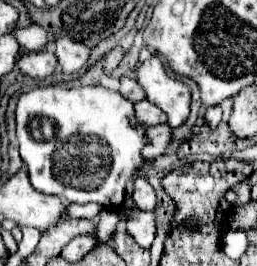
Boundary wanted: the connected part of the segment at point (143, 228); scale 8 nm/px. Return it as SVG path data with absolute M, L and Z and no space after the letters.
M135 210L127 220L127 232L135 238L141 248L151 248L157 228L155 228L155 212Z

